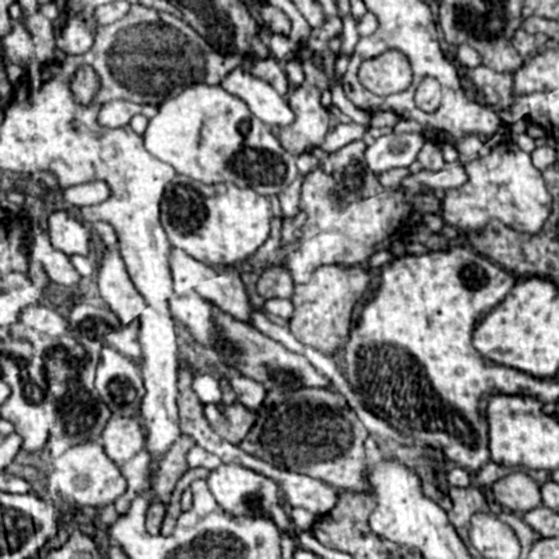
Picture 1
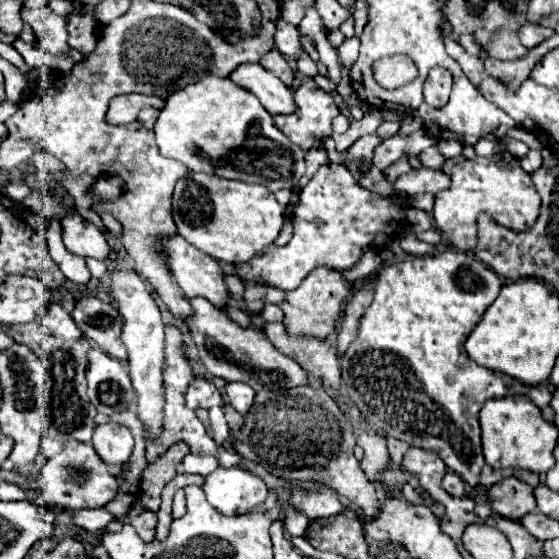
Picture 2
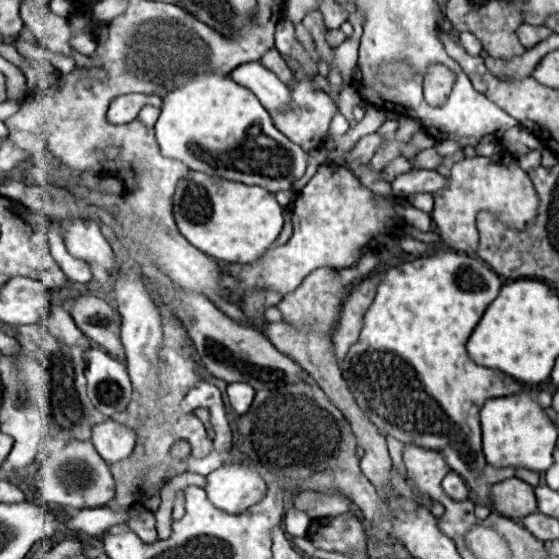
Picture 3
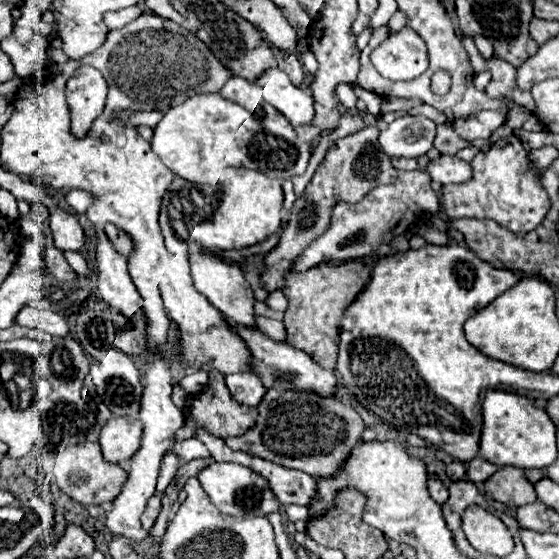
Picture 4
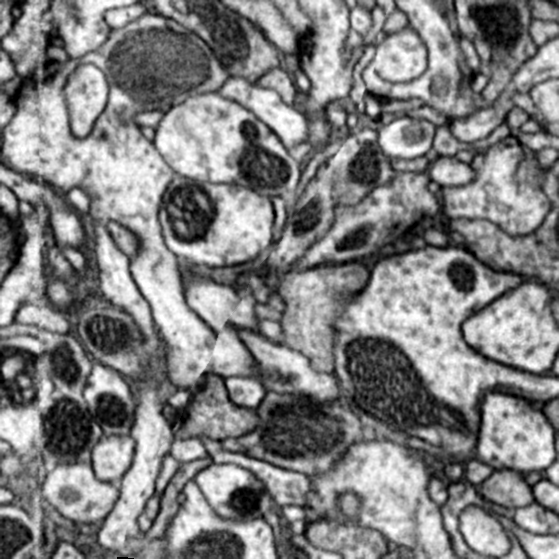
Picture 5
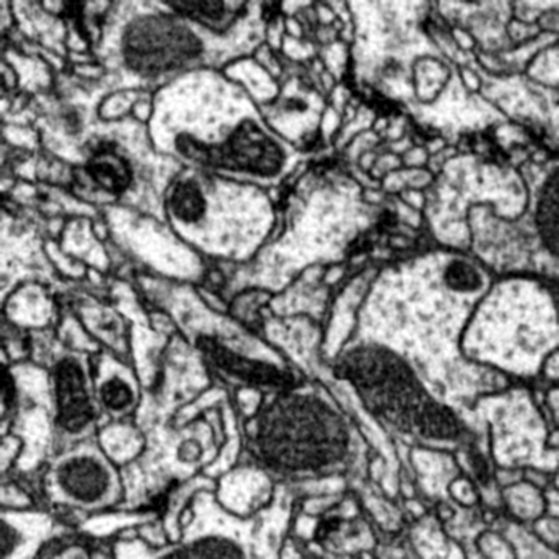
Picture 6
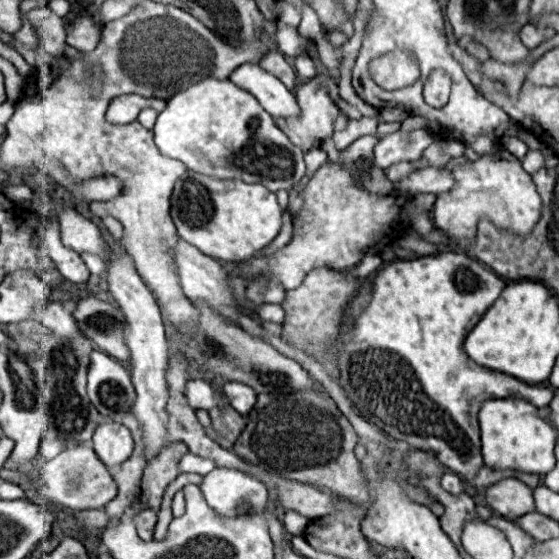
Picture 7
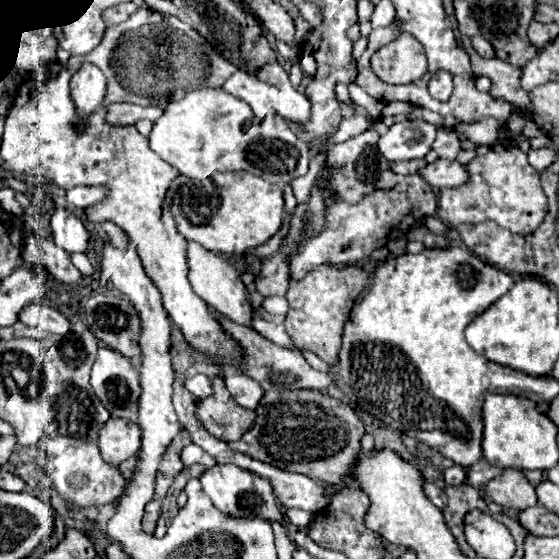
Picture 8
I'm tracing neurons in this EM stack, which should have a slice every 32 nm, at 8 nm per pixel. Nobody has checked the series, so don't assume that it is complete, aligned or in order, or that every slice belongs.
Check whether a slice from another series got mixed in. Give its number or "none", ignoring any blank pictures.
none

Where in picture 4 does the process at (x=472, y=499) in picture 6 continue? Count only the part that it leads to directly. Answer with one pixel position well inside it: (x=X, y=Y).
(x=456, y=471)

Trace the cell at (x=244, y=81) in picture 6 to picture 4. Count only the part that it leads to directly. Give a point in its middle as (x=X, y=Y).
(x=294, y=104)

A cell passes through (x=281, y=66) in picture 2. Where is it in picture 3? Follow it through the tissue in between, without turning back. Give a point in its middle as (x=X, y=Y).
(x=273, y=60)

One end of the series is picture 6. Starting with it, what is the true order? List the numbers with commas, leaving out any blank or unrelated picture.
6, 3, 2, 7, 1, 8, 4, 5

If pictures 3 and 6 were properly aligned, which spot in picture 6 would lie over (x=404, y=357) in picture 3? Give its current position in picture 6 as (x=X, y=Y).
(x=396, y=354)

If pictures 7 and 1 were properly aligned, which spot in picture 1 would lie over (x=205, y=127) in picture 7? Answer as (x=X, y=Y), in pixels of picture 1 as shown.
(x=196, y=132)

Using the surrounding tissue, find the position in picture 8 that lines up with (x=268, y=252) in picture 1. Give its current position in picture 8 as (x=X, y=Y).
(x=282, y=241)

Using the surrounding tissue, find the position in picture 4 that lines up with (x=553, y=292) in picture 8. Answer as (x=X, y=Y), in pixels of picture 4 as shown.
(x=553, y=289)

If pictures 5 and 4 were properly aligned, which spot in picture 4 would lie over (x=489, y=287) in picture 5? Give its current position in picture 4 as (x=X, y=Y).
(x=490, y=286)

